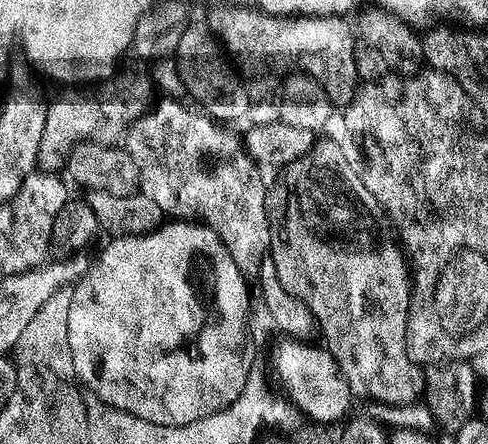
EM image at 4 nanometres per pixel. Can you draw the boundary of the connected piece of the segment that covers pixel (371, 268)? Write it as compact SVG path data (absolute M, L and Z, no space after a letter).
M320 137L303 156L293 160L293 164L286 166L272 182L275 183L270 183L267 199L265 200L265 208L267 209L269 228L271 229L269 257L273 260L273 268L277 268L277 277L281 279L283 287L292 296L297 296L297 300L301 300L301 304L305 304L305 308L309 308L309 312L313 312L318 333L321 338L323 334L324 340L327 341L324 342L325 348L337 360L337 364L349 384L352 395L356 399L372 398L373 401L384 402L387 406L403 406L406 402L413 401L415 397L420 397L423 394L424 371L416 362L411 361L411 357L407 355L406 346L407 312L411 302L409 270L405 265L405 258L401 253L400 247L393 238L391 240L390 236L387 235L388 227L386 225L384 225L385 227L379 226L381 207L375 201L374 196L367 193L362 182L360 182L359 175L353 169L351 163L348 162L342 145L336 139L334 142L331 138Z

